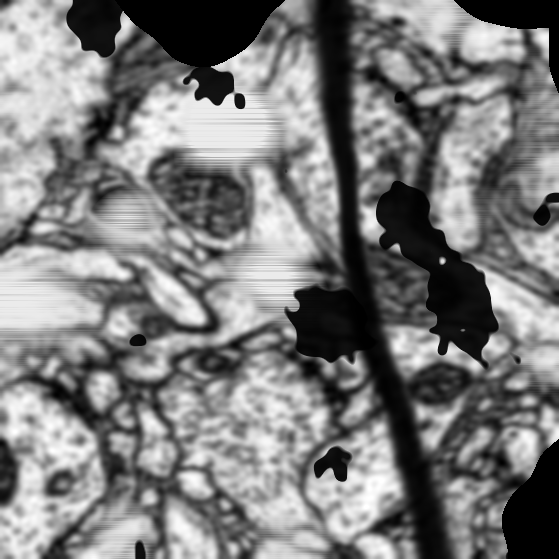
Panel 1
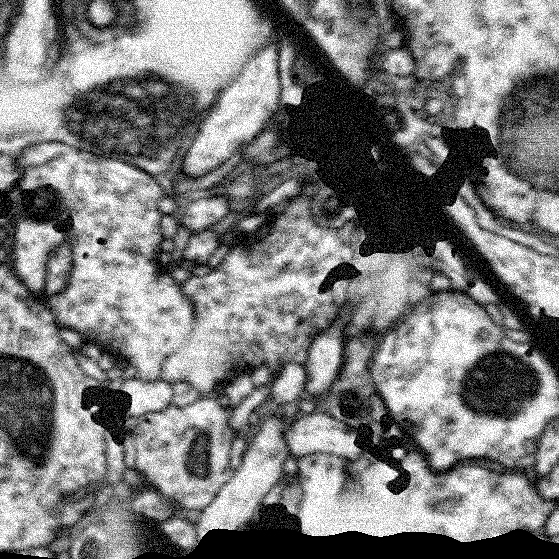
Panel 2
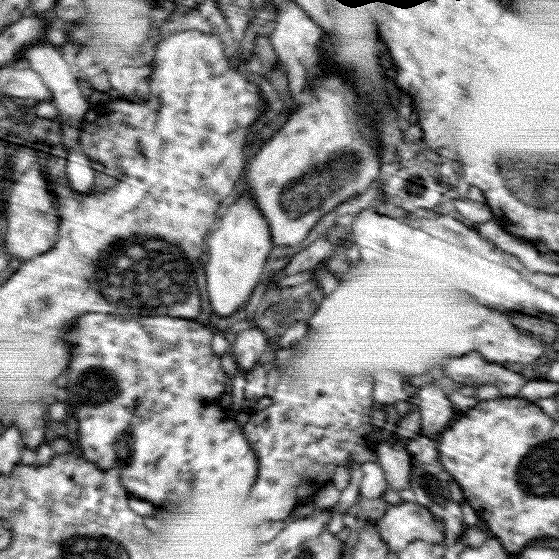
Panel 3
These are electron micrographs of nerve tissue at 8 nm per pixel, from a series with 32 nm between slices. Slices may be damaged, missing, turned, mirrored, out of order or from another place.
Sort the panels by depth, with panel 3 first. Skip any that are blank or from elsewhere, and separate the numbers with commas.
3, 2, 1

